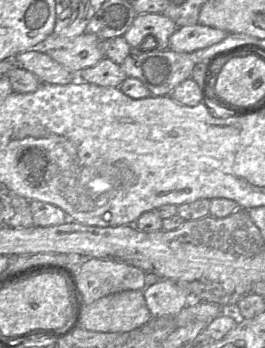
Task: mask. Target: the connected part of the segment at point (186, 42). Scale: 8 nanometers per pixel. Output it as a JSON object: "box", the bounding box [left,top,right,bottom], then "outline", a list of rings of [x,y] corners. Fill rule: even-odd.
{"box":[169,24,229,53],"outline":[[[194,24],[178,28],[169,39],[169,50],[182,53],[192,53],[207,48],[222,41],[229,33],[201,25]]]}

